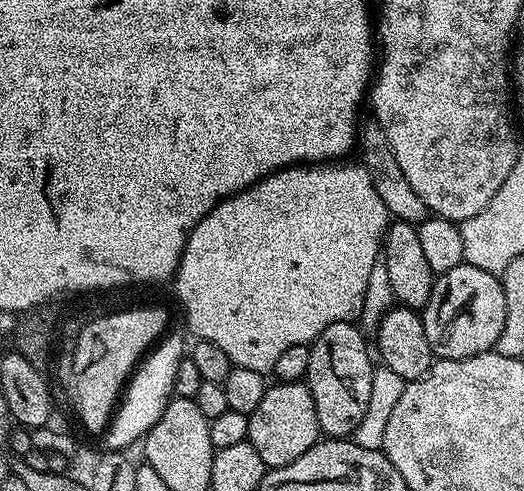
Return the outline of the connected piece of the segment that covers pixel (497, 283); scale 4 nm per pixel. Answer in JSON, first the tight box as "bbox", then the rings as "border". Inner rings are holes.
{"bbox":[422,262,506,359],"border":[[[462,262],[446,275],[435,276],[428,304],[422,308],[422,318],[426,329],[426,341],[430,341],[430,349],[436,359],[465,359],[481,355],[483,351],[495,348],[498,333],[502,333],[502,325],[506,325],[506,297],[503,282],[493,272],[471,267]]]}

